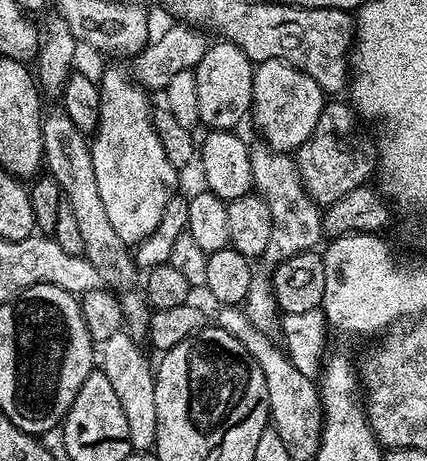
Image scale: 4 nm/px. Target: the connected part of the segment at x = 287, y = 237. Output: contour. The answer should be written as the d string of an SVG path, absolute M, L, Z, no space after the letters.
M256 141L250 147L250 173L255 194L262 196L266 205L270 205L272 218L270 245L266 245L263 262L277 265L302 251L313 250L317 246L315 243L324 235L322 207L308 196L295 158L283 151L272 150L263 141Z

